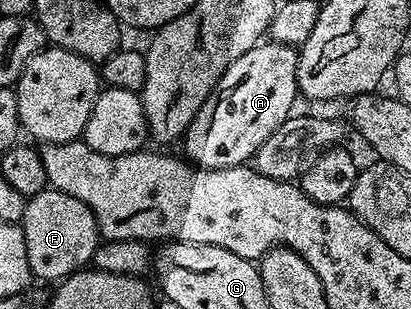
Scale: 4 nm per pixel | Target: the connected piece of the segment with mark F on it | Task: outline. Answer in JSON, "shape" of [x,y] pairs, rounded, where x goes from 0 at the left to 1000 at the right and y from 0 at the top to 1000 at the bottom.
{"shape":[[[122,605],[66,641],[51,725],[75,890],[92,906],[97,896],[105,909],[141,916],[175,883],[209,874],[224,854],[234,799],[246,790],[241,725],[226,683],[217,683],[197,644],[178,644],[178,631],[158,631]]]}

